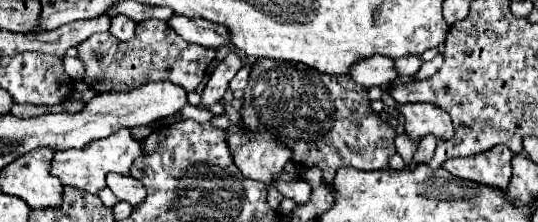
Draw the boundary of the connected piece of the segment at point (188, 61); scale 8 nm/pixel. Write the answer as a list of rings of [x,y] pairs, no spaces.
[[[155,19],[137,23],[137,33],[131,41],[117,41],[109,33],[103,33],[89,37],[77,49],[79,49],[79,59],[85,65],[83,83],[95,93],[131,91],[149,81],[161,81],[161,79],[181,85],[185,91],[191,93],[203,81],[207,63],[211,63],[215,57],[215,49],[203,49],[201,45],[191,45],[183,41],[167,25],[167,21],[155,21]]]

